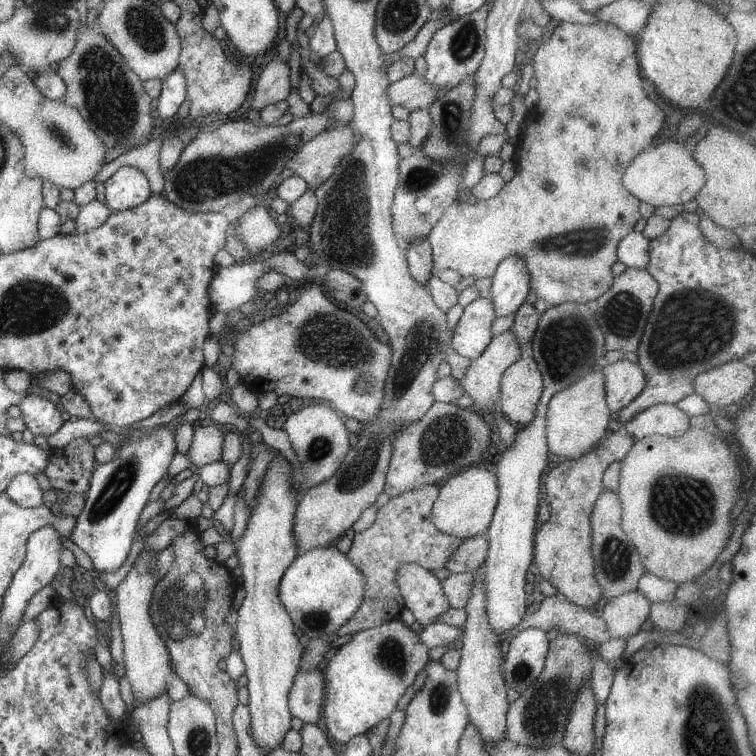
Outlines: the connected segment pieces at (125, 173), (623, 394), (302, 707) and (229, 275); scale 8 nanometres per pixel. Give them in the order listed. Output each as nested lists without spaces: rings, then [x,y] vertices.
[[[127,165],[113,171],[103,183],[105,204],[110,212],[135,208],[151,194],[146,176]]]
[[[622,358],[602,364],[604,391],[608,409],[617,412],[627,406],[645,386],[644,372],[638,363]]]
[[[321,666],[296,672],[288,692],[288,711],[292,718],[320,724],[324,700],[324,676]]]
[[[254,258],[235,262],[228,267],[215,268],[208,284],[208,297],[213,313],[227,313],[239,308],[243,302],[253,298],[258,290],[254,282],[269,271],[264,262]]]

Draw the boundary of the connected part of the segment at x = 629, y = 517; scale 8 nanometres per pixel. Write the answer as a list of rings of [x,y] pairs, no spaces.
[[[689,427],[681,436],[668,437],[667,435],[650,434],[640,439],[635,439],[631,448],[625,453],[620,460],[619,482],[616,490],[619,504],[622,508],[620,516],[621,530],[629,537],[638,552],[639,560],[643,565],[645,572],[654,574],[666,581],[673,581],[678,585],[686,580],[694,580],[711,566],[715,558],[723,550],[727,540],[733,536],[733,530],[729,526],[729,512],[735,504],[737,498],[737,486],[742,484],[740,475],[740,464],[737,460],[736,450],[729,440],[723,441],[719,436],[709,433],[707,429]]]

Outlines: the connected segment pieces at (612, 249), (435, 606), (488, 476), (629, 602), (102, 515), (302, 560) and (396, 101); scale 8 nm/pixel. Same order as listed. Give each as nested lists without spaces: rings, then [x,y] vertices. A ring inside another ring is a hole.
[[[599,20],[595,24],[586,25],[563,21],[552,29],[549,40],[535,44],[529,55],[530,59],[533,59],[533,77],[537,81],[535,89],[538,94],[538,102],[525,116],[524,129],[513,151],[513,155],[516,156],[515,174],[508,182],[504,182],[501,190],[490,199],[477,201],[462,197],[451,202],[426,236],[432,250],[432,266],[435,270],[447,270],[449,268],[458,272],[462,277],[473,276],[476,280],[476,277],[477,279],[491,277],[496,266],[506,256],[517,255],[520,259],[523,259],[530,278],[528,285],[535,292],[537,299],[544,300],[549,306],[564,302],[593,303],[594,299],[602,295],[611,286],[613,280],[611,264],[617,261],[616,246],[626,234],[633,231],[633,226],[640,217],[638,211],[640,200],[627,192],[627,189],[622,185],[621,174],[627,168],[627,164],[631,162],[631,158],[637,156],[641,150],[645,150],[645,146],[649,146],[653,136],[659,132],[659,128],[663,124],[663,110],[645,96],[641,87],[635,38],[630,37],[615,25]]]
[[[401,563],[395,571],[396,583],[403,607],[408,608],[421,626],[445,612],[448,597],[441,588],[441,581],[431,571],[413,563]]]
[[[479,466],[465,468],[439,484],[438,495],[430,510],[433,526],[439,532],[460,541],[481,534],[491,522],[497,501],[498,490],[494,471]]]
[[[635,588],[602,602],[596,611],[605,621],[612,638],[631,636],[650,613],[651,603]]]
[[[182,416],[175,421],[171,421],[168,426],[157,430],[144,430],[134,432],[130,440],[124,442],[123,446],[115,446],[115,460],[111,460],[105,464],[97,464],[93,469],[89,486],[85,492],[85,502],[81,512],[75,517],[76,523],[72,528],[67,539],[73,542],[89,556],[91,564],[94,567],[93,575],[97,573],[114,573],[125,561],[130,551],[130,546],[135,538],[135,524],[137,524],[137,516],[145,504],[148,502],[149,491],[162,476],[166,474],[167,466],[171,457],[176,452],[175,440],[173,438],[173,428],[185,422]]]
[[[333,544],[315,547],[297,554],[285,569],[278,584],[278,597],[293,626],[308,639],[319,639],[334,633],[359,608],[364,597],[364,576]]]
[[[413,73],[395,82],[389,83],[386,90],[387,98],[392,105],[399,105],[409,111],[427,109],[427,107],[447,90],[439,90],[435,85],[424,81]]]

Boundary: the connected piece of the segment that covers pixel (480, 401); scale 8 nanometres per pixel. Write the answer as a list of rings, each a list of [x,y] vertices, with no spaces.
[[[507,329],[498,336],[493,337],[490,343],[487,344],[487,348],[484,348],[479,356],[470,360],[465,375],[458,381],[460,382],[460,387],[464,390],[464,395],[470,396],[473,399],[473,403],[469,407],[471,411],[481,414],[482,412],[479,410],[489,408],[489,413],[493,414],[490,407],[497,402],[501,373],[510,364],[519,360],[519,357],[524,352],[525,350],[516,341],[515,335],[510,329]]]

